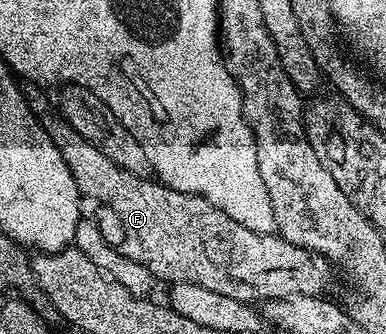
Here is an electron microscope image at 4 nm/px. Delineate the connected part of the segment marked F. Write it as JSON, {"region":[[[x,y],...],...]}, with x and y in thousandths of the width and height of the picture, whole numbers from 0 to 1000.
{"region":[[[78,260],[65,275],[65,299],[75,326],[93,341],[117,398],[142,425],[153,461],[163,461],[163,485],[174,485],[174,509],[184,509],[184,533],[194,533],[194,557],[205,569],[205,617],[212,659],[246,665],[256,701],[308,760],[339,772],[339,784],[360,784],[396,823],[399,841],[430,838],[430,853],[503,850],[536,868],[557,868],[565,880],[588,880],[588,892],[637,904],[684,904],[720,898],[746,886],[834,886],[845,883],[852,847],[868,826],[865,805],[837,766],[813,766],[790,743],[744,725],[731,707],[702,695],[640,689],[609,653],[578,641],[547,605],[500,575],[466,575],[451,563],[430,563],[425,551],[396,533],[350,527],[319,509],[319,497],[298,497],[288,473],[256,461],[225,413],[215,413],[171,365],[166,353],[127,338],[127,299],[109,266]]]}

